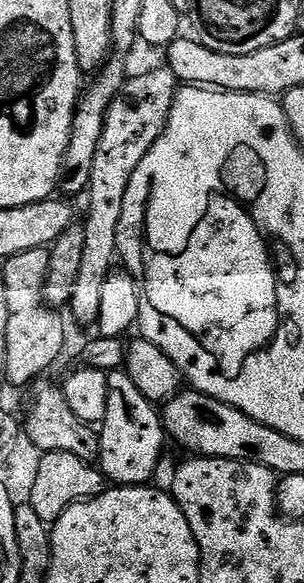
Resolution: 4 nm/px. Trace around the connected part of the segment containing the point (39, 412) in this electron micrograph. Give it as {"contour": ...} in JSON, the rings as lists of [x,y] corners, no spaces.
{"contour":[[[38,380],[28,387],[29,395],[25,398],[25,422],[23,418],[23,433],[30,438],[32,444],[41,450],[42,454],[51,452],[71,452],[71,456],[79,456],[79,460],[96,463],[101,457],[101,436],[90,423],[79,420],[75,412],[71,412],[71,404],[67,404],[67,396],[60,385],[53,382]]]}

